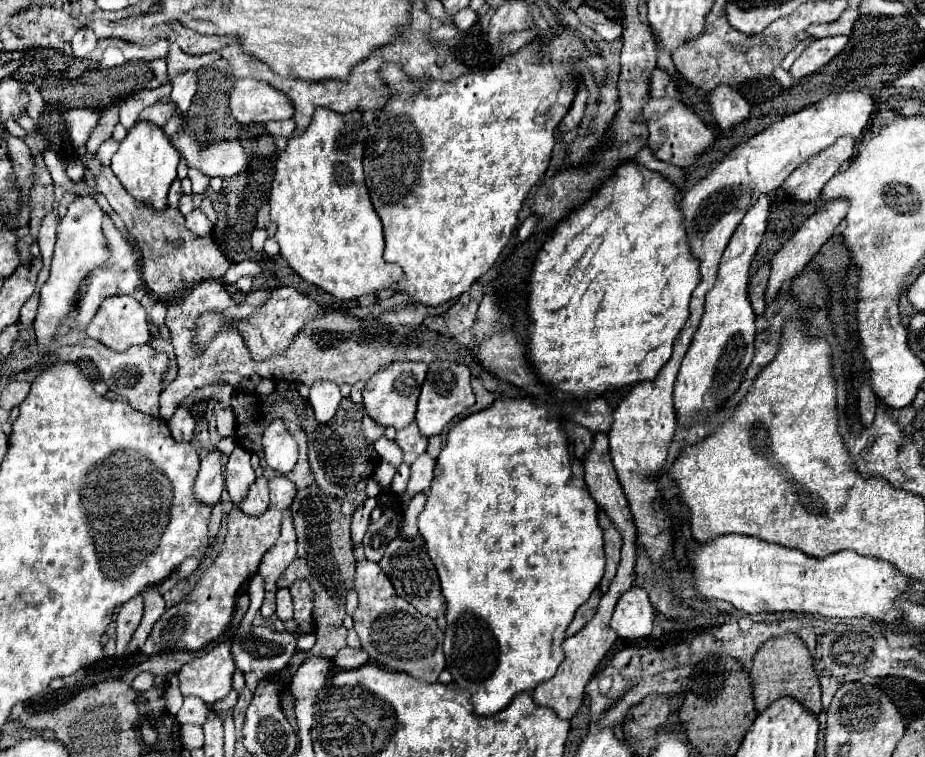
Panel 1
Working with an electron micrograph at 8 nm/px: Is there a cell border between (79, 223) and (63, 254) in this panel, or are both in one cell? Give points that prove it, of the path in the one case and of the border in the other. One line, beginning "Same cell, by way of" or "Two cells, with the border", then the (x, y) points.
Same cell, by way of (78, 241)

